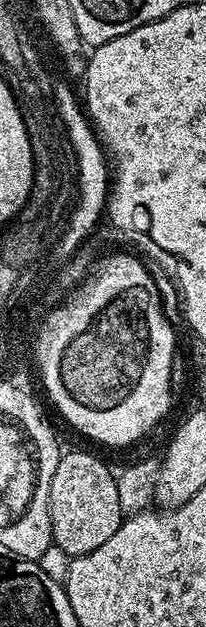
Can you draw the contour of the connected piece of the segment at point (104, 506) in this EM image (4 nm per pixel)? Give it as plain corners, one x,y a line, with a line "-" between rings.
71,448
60,457
57,468
53,472
53,480
49,484
49,520
51,521
51,541
61,552
65,552
68,558
85,556
93,552
93,548
101,548
113,532
123,523
124,513
121,508
121,500
117,500
116,475
87,448

